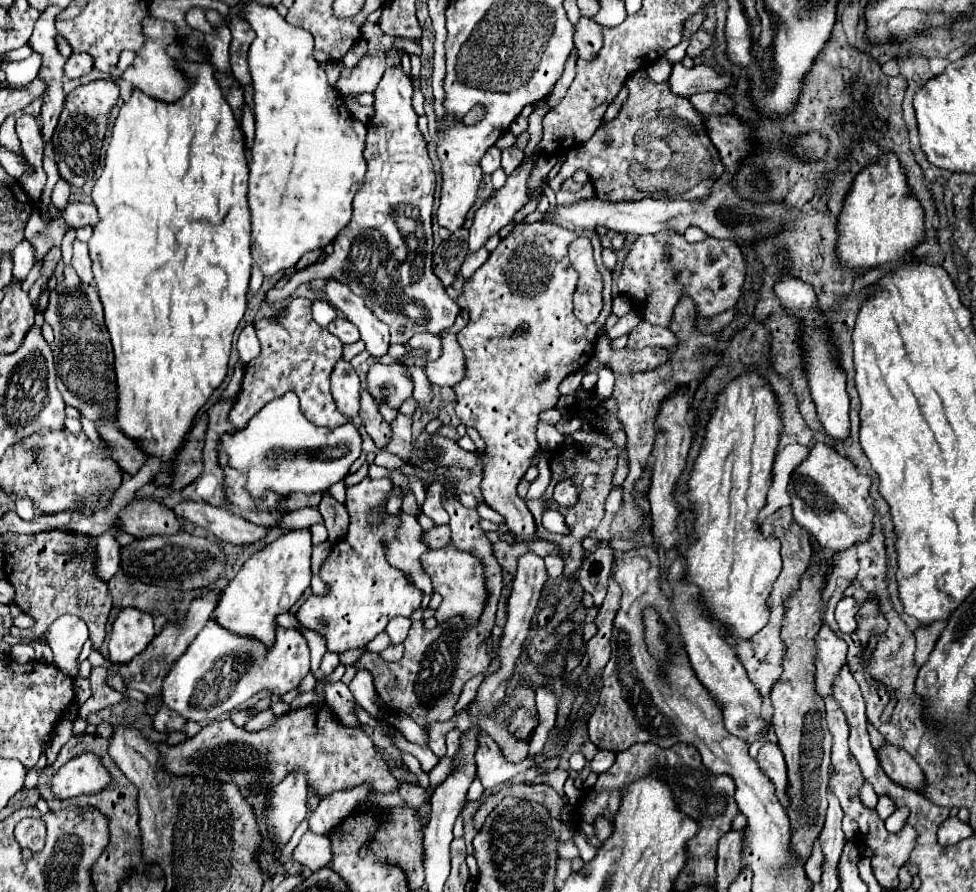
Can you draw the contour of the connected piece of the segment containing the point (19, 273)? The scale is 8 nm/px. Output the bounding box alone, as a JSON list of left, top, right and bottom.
[13,239,35,281]

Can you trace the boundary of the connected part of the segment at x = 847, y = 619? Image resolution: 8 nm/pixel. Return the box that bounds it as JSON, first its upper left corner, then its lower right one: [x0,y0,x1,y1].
[835,597,859,633]

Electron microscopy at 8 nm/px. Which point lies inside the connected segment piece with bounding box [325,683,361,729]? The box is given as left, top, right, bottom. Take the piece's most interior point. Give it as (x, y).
(337, 695)

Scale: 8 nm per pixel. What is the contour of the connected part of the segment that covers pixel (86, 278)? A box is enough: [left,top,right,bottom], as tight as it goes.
[71,241,93,285]

